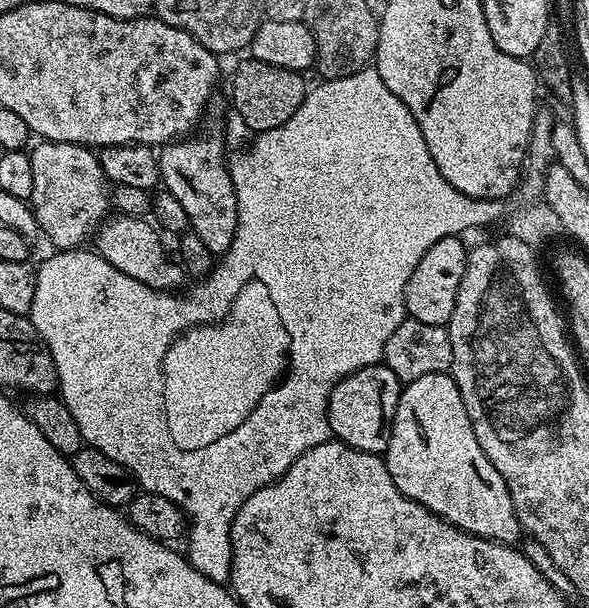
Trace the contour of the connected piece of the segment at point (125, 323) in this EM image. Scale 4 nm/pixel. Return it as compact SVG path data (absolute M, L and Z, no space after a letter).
M368 65L363 71L357 71L348 77L327 79L319 82L319 84L319 87L311 86L307 90L300 109L296 109L296 113L292 113L292 117L288 117L288 121L284 121L284 125L276 125L276 129L257 132L251 138L254 140L251 141L250 148L247 151L242 151L239 155L231 154L229 156L230 176L232 177L232 185L236 189L236 205L238 206L236 237L232 241L230 248L226 250L226 254L215 262L214 270L199 282L202 283L199 287L192 288L193 286L191 286L185 293L157 291L140 281L136 281L136 277L128 277L128 273L120 273L120 269L116 269L116 265L108 265L108 261L104 261L104 257L100 257L98 252L93 249L55 250L53 252L54 256L51 259L44 260L42 268L40 266L37 268L34 277L36 297L32 297L32 309L28 318L34 324L34 328L40 333L42 340L45 341L46 348L52 353L52 361L56 361L60 398L62 404L68 409L68 413L72 413L72 421L76 421L76 429L80 429L83 444L96 448L100 453L104 453L104 457L112 457L112 461L116 461L120 466L126 468L134 476L135 484L142 491L160 493L160 497L168 497L168 501L172 501L186 513L188 538L185 540L185 543L187 542L186 547L184 546L185 554L195 569L200 573L204 573L204 577L211 579L214 583L225 584L229 580L230 566L232 565L230 526L240 509L240 505L244 505L244 501L248 501L248 497L252 493L264 489L269 483L275 483L305 451L325 443L331 438L330 422L328 421L328 401L332 397L332 389L336 389L338 382L344 377L351 375L354 371L383 362L382 354L384 353L384 345L388 345L388 337L392 337L392 333L396 333L396 329L402 323L402 320L407 318L404 293L408 285L408 277L412 277L412 269L416 269L416 265L420 265L420 257L424 257L424 253L428 253L428 249L432 249L432 245L436 245L436 241L440 241L444 237L449 235L462 237L465 236L465 231L470 231L473 227L486 227L489 223L496 222L501 217L502 206L504 206L501 199L468 197L464 193L460 193L460 189L456 189L456 185L448 185L448 181L444 181L444 173L440 173L440 169L436 169L436 161L432 161L432 153L428 153L428 141L424 141L424 133L420 133L420 125L416 125L416 117L412 117L408 105L404 105L404 101L400 101L400 97L396 97L396 93L392 93L392 89L388 89L388 85L384 85L380 73L373 66Z

